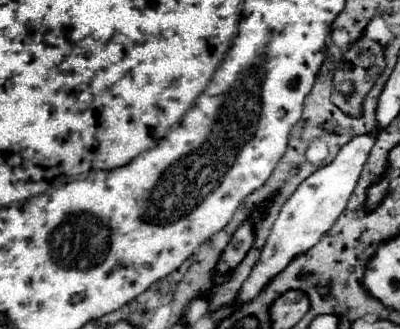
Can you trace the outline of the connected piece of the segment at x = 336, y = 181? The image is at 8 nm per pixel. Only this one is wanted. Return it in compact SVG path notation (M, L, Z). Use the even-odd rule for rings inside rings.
M358 135L340 149L340 153L332 163L320 167L316 173L312 173L306 181L298 185L298 189L280 209L278 219L274 221L274 227L270 231L270 237L262 247L260 261L256 263L252 275L244 281L244 287L240 289L240 299L238 299L240 303L254 299L264 289L264 283L268 283L272 275L278 275L288 265L288 259L294 259L296 255L314 247L320 241L320 237L332 227L338 215L346 209L346 203L356 187L356 181L362 173L362 165L366 163L374 141L376 141L374 135Z

